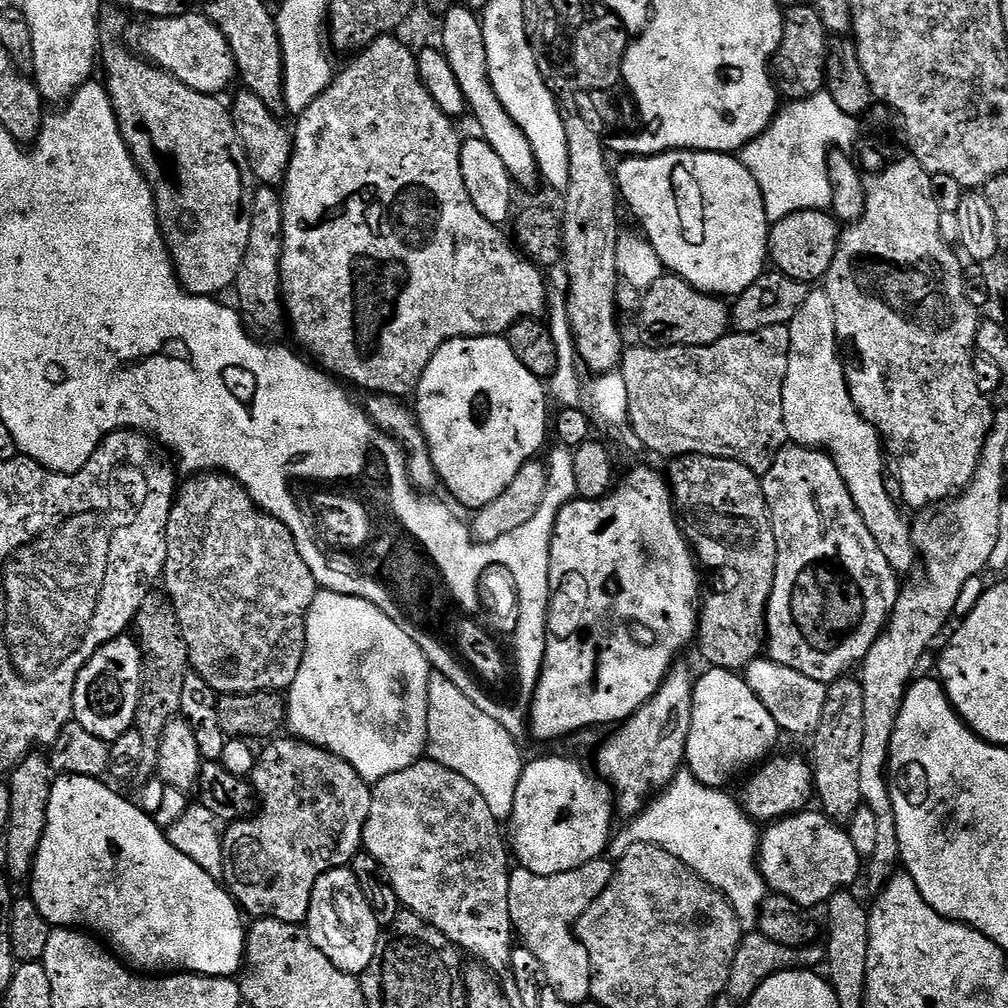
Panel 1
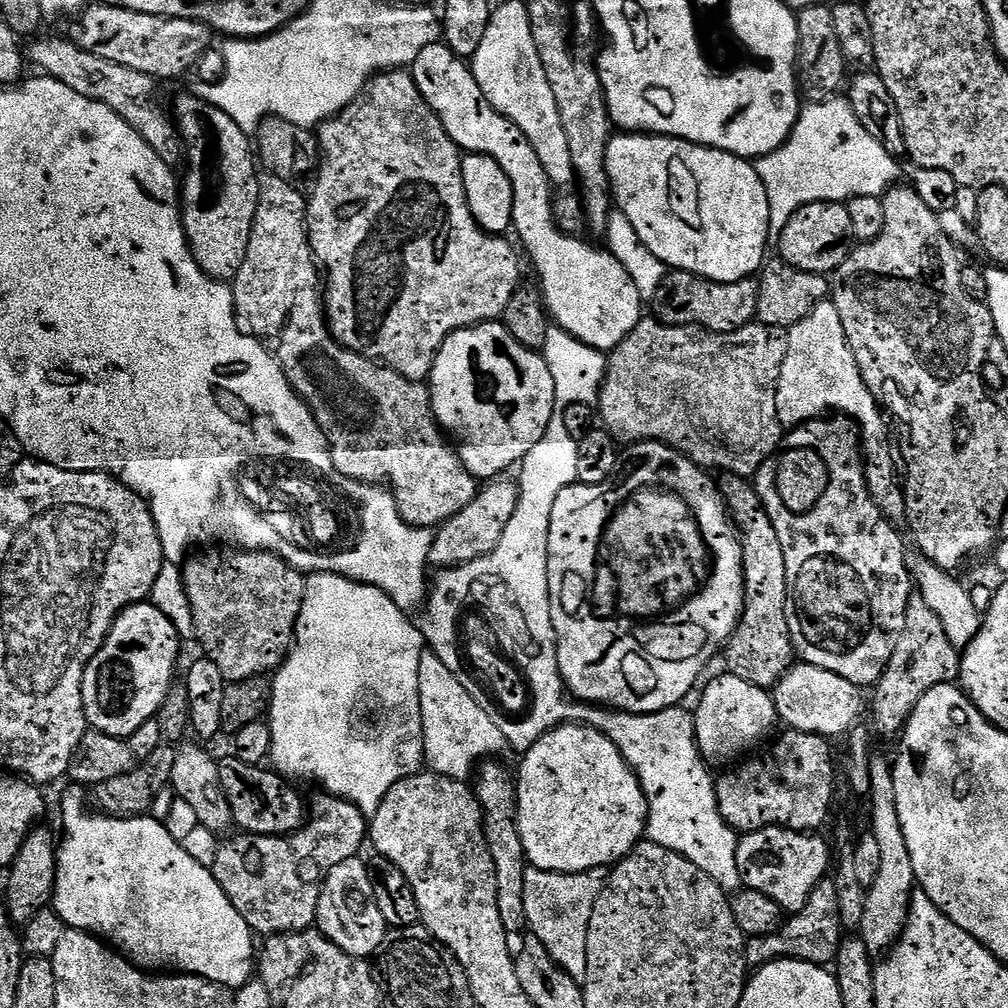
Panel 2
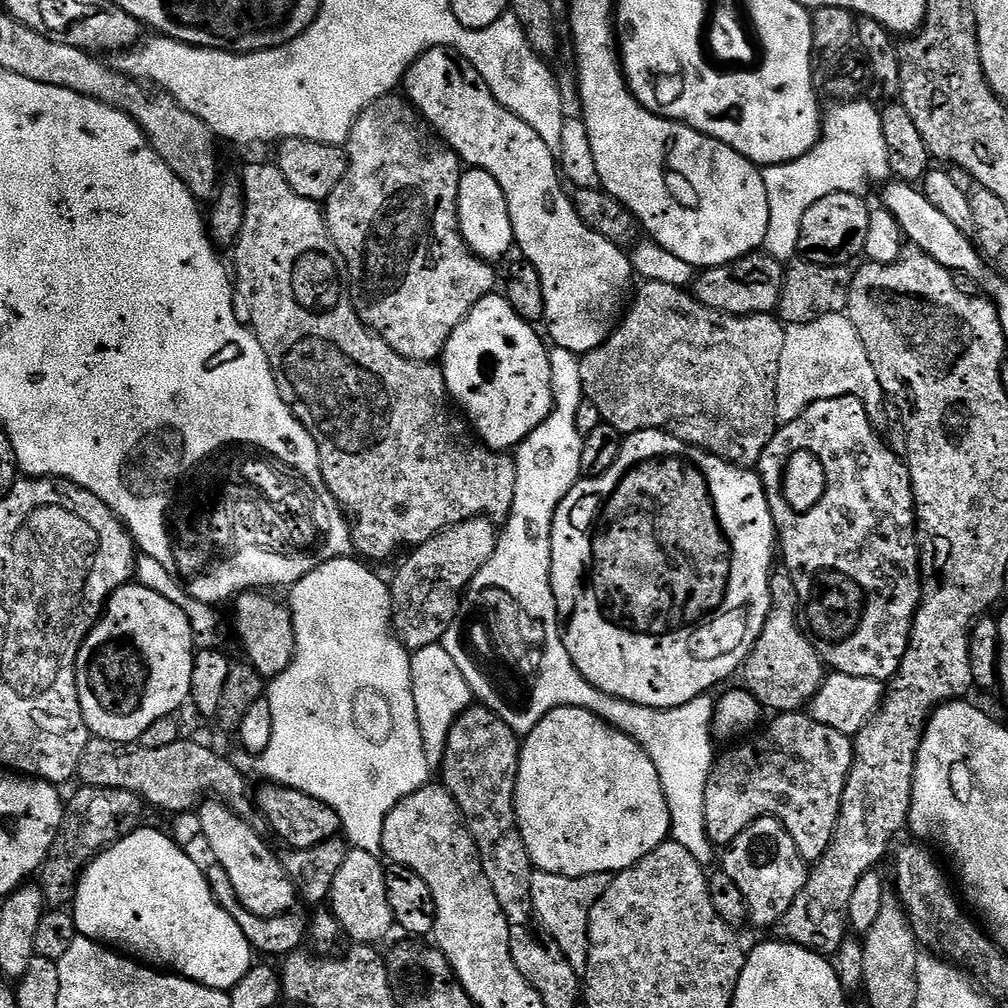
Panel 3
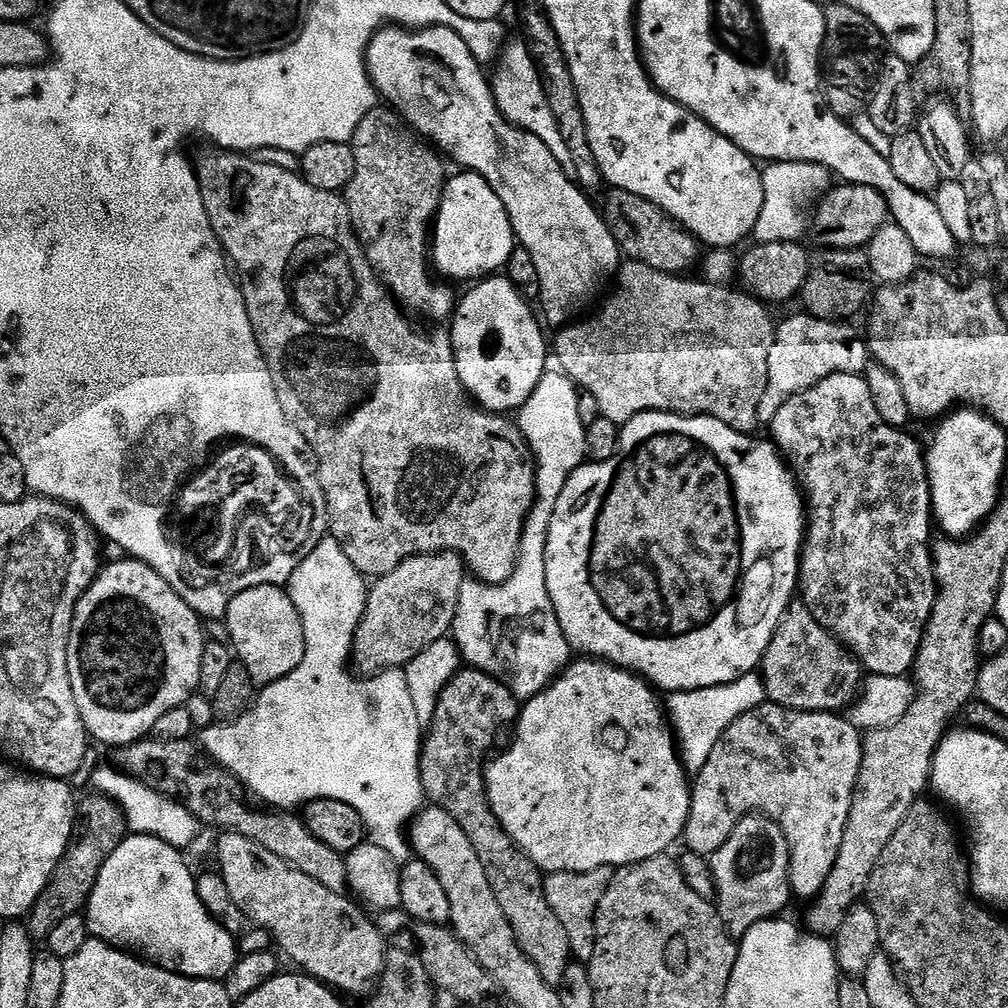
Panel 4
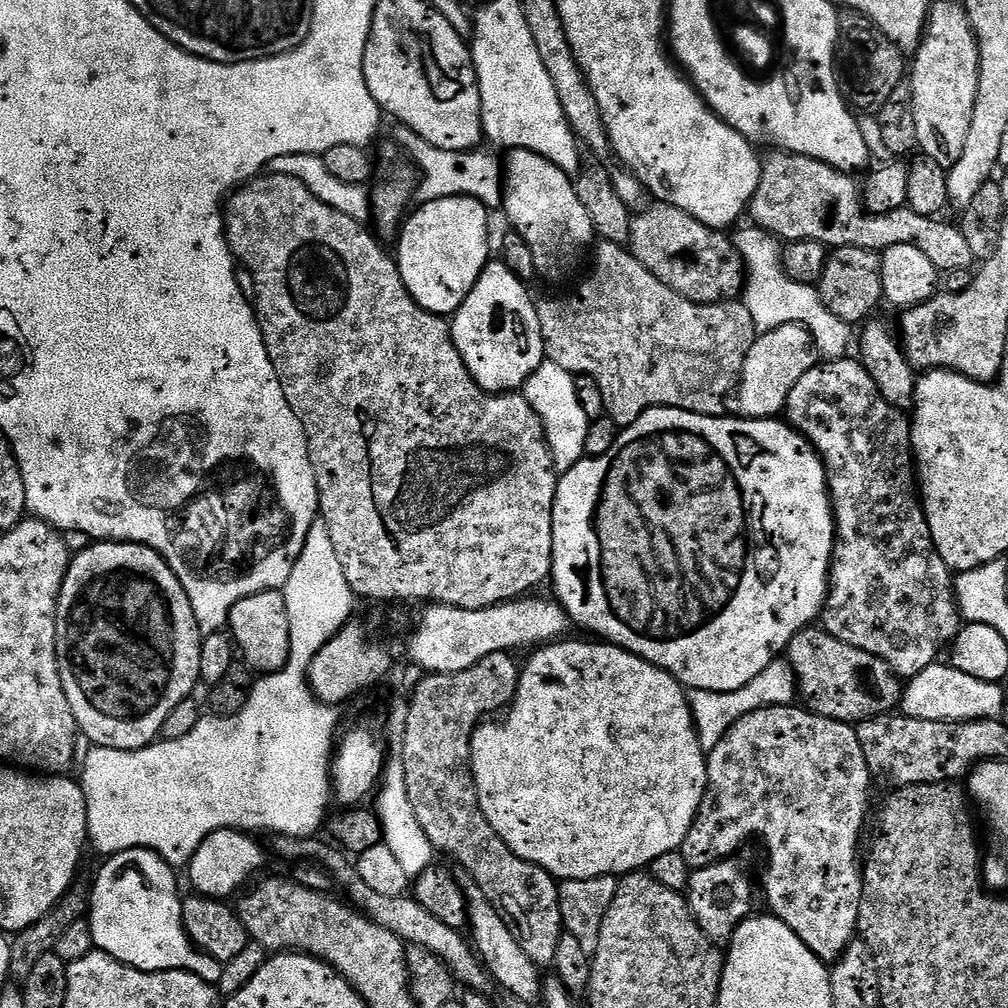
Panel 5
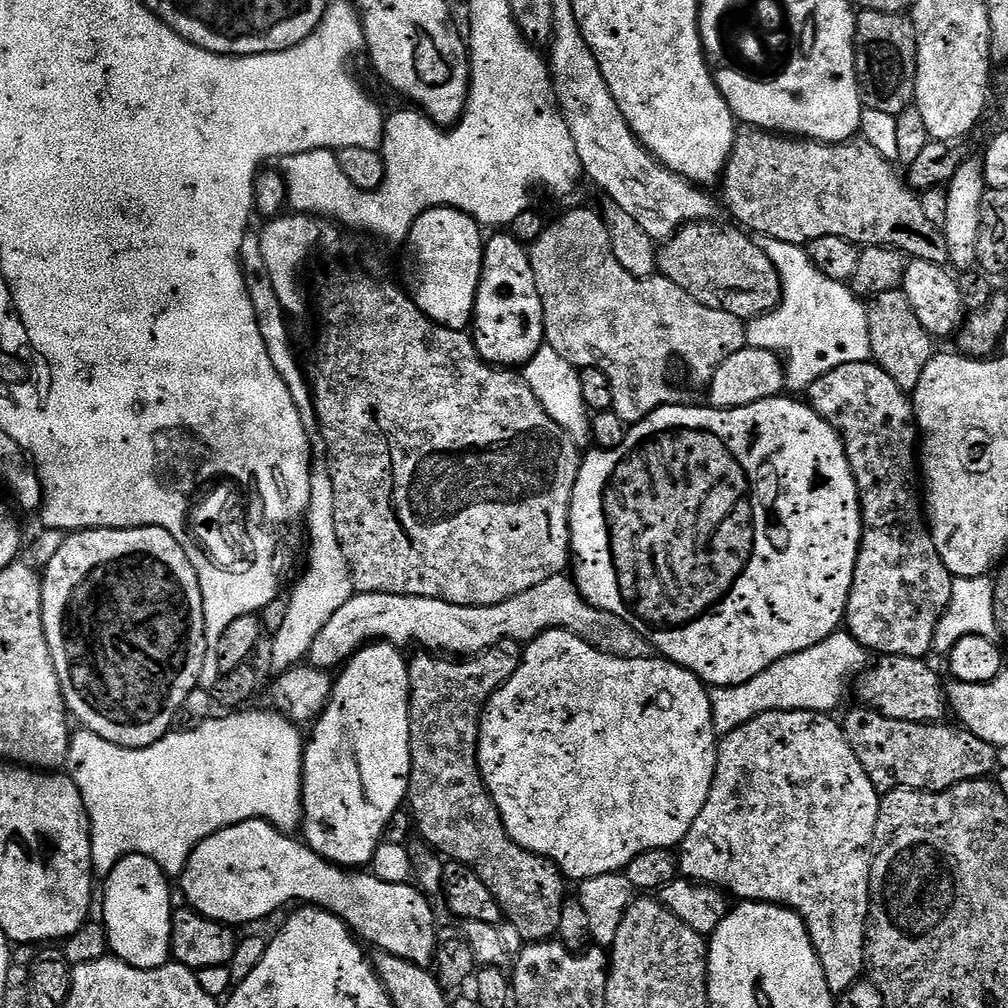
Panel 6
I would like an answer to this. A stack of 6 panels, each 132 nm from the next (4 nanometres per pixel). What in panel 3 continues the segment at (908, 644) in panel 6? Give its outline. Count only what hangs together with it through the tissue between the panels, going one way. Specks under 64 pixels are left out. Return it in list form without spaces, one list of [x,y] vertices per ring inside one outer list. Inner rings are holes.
[[[839,396],[838,398],[826,398],[822,402],[814,402],[802,413],[801,416],[794,418],[794,422],[780,424],[779,427],[777,427],[776,433],[772,435],[772,440],[766,446],[766,450],[760,459],[758,475],[760,479],[764,481],[764,493],[768,499],[768,509],[770,510],[772,521],[776,527],[778,548],[782,553],[782,556],[784,552],[784,560],[782,560],[783,567],[791,572],[792,577],[794,578],[794,586],[798,590],[798,602],[800,603],[798,615],[800,617],[800,626],[808,636],[808,641],[814,646],[814,650],[832,672],[850,674],[854,678],[874,678],[881,682],[887,682],[895,676],[898,666],[906,654],[906,650],[908,649],[908,639],[912,633],[912,623],[916,617],[916,608],[920,605],[920,546],[918,543],[918,533],[916,531],[916,503],[914,502],[914,490],[912,489],[912,483],[910,482],[910,470],[903,459],[900,459],[891,452],[886,443],[885,437],[881,434],[879,436],[876,432],[879,432],[877,425],[872,423],[872,420],[866,414],[866,406],[862,406],[862,402],[858,402],[858,398],[854,398],[853,396]]]

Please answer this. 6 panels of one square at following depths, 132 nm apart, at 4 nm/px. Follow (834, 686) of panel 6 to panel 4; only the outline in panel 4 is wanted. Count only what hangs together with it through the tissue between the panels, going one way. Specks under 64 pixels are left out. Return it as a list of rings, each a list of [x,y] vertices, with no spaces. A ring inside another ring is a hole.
[[[759,675],[743,676],[733,684],[699,688],[689,692],[671,693],[666,704],[666,712],[670,717],[670,728],[678,745],[680,759],[689,773],[695,774],[706,766],[714,746],[718,746],[718,738],[726,734],[726,730],[742,714],[759,708],[765,703],[764,681]]]

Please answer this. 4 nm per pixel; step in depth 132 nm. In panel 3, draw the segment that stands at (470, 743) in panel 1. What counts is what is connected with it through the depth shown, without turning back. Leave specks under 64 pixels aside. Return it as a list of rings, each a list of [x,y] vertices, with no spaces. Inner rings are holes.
[[[431,644],[415,649],[411,655],[411,684],[414,686],[414,704],[418,713],[419,729],[422,731],[423,749],[429,769],[439,769],[444,760],[446,738],[453,723],[474,702],[472,691],[461,670],[455,665],[454,658],[444,646]]]

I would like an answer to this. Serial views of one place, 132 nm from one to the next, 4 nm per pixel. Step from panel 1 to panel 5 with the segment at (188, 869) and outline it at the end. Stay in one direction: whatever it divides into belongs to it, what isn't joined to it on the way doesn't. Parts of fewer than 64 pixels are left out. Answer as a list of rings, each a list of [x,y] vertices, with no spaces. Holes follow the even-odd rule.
[[[131,848],[107,857],[103,863],[104,869],[90,891],[96,948],[143,972],[192,972],[208,984],[219,985],[224,965],[195,947],[184,929],[184,901],[172,865],[149,848]]]

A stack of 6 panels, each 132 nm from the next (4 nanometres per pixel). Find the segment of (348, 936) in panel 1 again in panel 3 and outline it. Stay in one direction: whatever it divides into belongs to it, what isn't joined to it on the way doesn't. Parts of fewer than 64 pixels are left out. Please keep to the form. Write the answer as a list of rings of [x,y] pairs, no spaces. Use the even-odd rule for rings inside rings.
[[[366,850],[349,851],[338,878],[332,883],[330,911],[340,924],[343,935],[356,944],[375,945],[388,931],[393,931],[394,921],[390,902],[386,898],[385,865],[380,856],[366,854]]]

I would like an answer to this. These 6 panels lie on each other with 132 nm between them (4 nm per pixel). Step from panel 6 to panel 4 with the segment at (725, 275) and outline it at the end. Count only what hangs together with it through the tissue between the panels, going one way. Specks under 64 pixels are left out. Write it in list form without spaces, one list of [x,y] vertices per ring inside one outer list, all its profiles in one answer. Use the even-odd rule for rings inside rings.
[[[612,188],[603,193],[602,215],[610,234],[614,234],[614,242],[628,260],[637,260],[659,272],[688,274],[702,260],[702,245],[692,233],[688,232],[676,220],[671,220],[658,206],[654,206],[646,198],[638,198],[638,194],[630,194],[630,190]]]

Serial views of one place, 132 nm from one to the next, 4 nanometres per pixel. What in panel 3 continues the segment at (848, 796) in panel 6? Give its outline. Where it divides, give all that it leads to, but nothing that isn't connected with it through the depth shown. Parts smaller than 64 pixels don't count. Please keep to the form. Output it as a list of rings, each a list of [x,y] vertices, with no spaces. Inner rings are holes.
[[[803,711],[786,712],[773,720],[776,721],[761,736],[753,735],[747,742],[729,747],[732,749],[725,756],[715,757],[712,773],[706,782],[706,834],[713,845],[727,846],[759,816],[772,816],[783,824],[790,838],[794,838],[794,846],[798,846],[802,858],[815,862],[826,854],[830,838],[834,838],[838,826],[842,794],[852,769],[854,740],[834,730],[834,726],[822,726],[822,722]]]

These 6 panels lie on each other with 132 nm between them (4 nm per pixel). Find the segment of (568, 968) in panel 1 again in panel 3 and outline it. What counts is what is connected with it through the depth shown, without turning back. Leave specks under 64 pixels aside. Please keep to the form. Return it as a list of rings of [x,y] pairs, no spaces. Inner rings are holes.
[[[539,870],[532,873],[532,911],[535,919],[539,927],[562,950],[566,962],[570,962],[570,966],[574,966],[574,970],[578,973],[583,974],[588,969],[590,910],[594,910],[598,898],[602,898],[612,878],[613,873],[610,872],[590,874],[582,878],[570,878]]]

